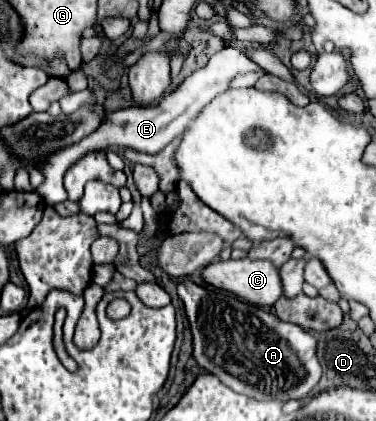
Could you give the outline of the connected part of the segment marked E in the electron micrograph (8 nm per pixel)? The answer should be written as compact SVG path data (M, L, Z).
M223 46L209 58L205 68L187 76L179 84L179 88L173 90L171 94L163 96L163 100L159 100L157 106L123 108L121 112L111 112L101 120L99 128L95 132L91 132L87 138L83 138L83 142L75 142L75 146L67 146L67 150L59 150L59 154L55 154L55 158L51 158L51 162L47 162L47 166L43 166L43 170L39 170L45 176L43 184L39 186L39 194L45 198L45 202L49 206L65 202L68 194L64 188L63 176L77 160L81 160L89 152L103 152L111 146L117 146L117 148L125 146L125 148L131 148L135 152L145 152L145 154L161 152L175 136L179 136L185 130L185 126L191 122L191 118L195 118L203 110L203 106L215 98L215 94L227 90L227 82L235 74L251 72L251 70L259 70L259 66L253 64L239 48Z

